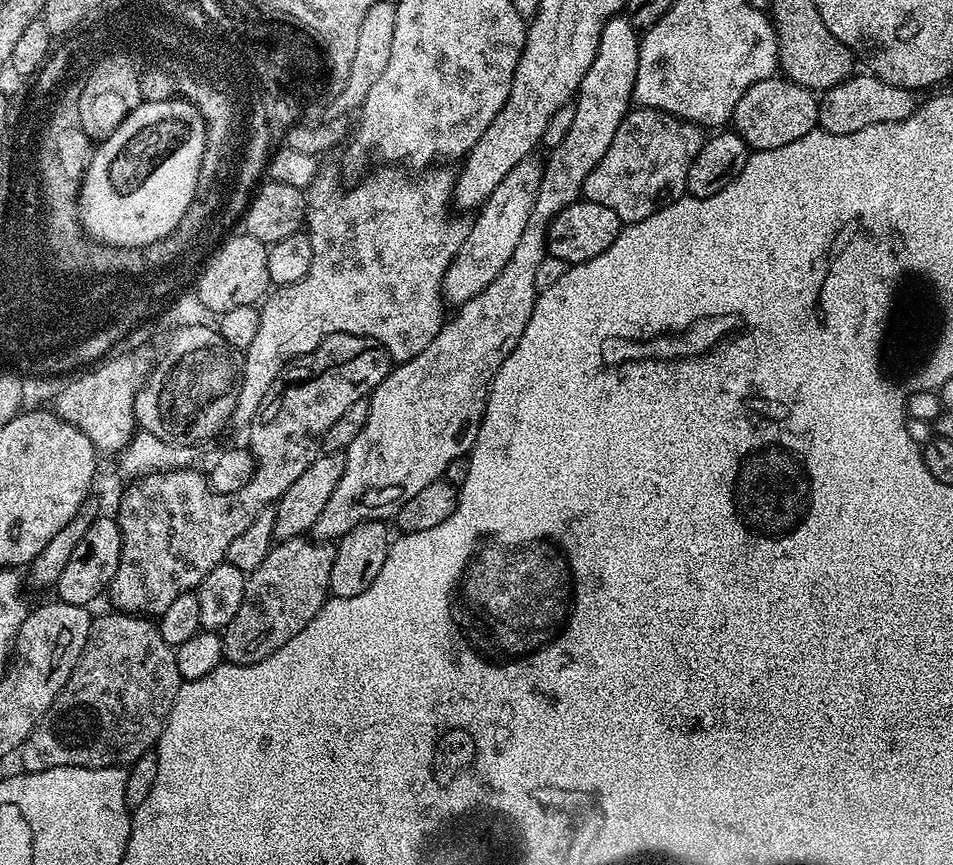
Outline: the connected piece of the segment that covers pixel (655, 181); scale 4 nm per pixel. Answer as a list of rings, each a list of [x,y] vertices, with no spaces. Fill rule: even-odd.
[[[633,107],[624,115],[622,126],[618,126],[614,142],[610,142],[610,150],[606,150],[602,162],[590,170],[583,199],[614,210],[624,224],[642,222],[642,218],[650,218],[650,214],[687,193],[690,162],[702,150],[705,139],[701,125],[653,108]]]

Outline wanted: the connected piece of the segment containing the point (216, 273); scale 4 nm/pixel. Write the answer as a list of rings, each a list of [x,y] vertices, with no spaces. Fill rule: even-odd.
[[[229,235],[203,262],[200,281],[196,284],[196,296],[204,308],[213,314],[234,310],[238,306],[259,305],[269,295],[272,280],[267,269],[269,245],[249,236]]]

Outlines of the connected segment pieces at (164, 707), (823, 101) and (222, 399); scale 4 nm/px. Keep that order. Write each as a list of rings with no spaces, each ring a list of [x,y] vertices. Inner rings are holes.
[[[108,610],[105,616],[97,615],[90,626],[90,634],[84,652],[80,656],[80,661],[76,663],[76,669],[70,674],[66,686],[58,694],[58,698],[54,698],[50,710],[46,710],[46,714],[34,726],[34,730],[30,730],[30,734],[20,745],[18,749],[19,767],[26,772],[41,772],[47,768],[57,768],[58,766],[78,766],[79,768],[124,768],[129,766],[128,764],[142,759],[147,752],[149,755],[155,749],[156,741],[160,739],[181,683],[182,677],[176,661],[176,649],[168,645],[166,639],[162,638],[157,625],[151,619],[119,610]]]
[[[853,74],[819,97],[818,124],[823,131],[830,134],[854,134],[858,130],[866,130],[866,126],[905,120],[916,111],[918,101],[912,97],[915,95],[909,89],[888,84],[871,74],[863,75]]]
[[[188,324],[167,337],[168,345],[160,356],[160,361],[155,361],[154,370],[149,371],[148,379],[138,390],[134,398],[134,414],[137,425],[143,431],[154,434],[162,442],[175,445],[199,446],[203,440],[219,434],[224,423],[227,425],[232,419],[232,411],[238,402],[240,389],[241,357],[237,349],[223,340],[215,327],[207,328],[204,324]]]

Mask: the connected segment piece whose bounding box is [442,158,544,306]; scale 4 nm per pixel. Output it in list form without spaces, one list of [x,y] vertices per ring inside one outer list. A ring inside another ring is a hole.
[[[529,158],[518,162],[498,186],[494,186],[494,194],[484,200],[484,205],[475,213],[476,221],[467,225],[463,233],[460,248],[454,254],[450,266],[444,275],[443,297],[449,305],[459,306],[470,302],[476,294],[482,294],[498,274],[502,274],[502,266],[510,262],[510,254],[522,239],[522,230],[526,230],[526,222],[530,222],[530,210],[534,210],[534,198],[538,198],[538,186],[544,173],[541,161]]]

